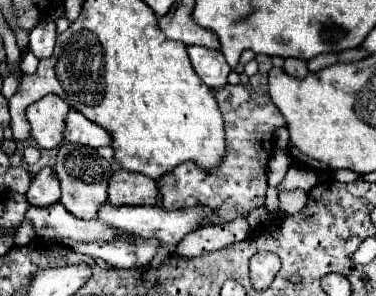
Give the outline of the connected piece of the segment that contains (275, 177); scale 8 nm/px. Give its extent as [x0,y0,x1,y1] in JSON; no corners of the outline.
[267,147,291,187]

